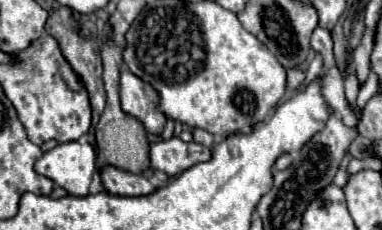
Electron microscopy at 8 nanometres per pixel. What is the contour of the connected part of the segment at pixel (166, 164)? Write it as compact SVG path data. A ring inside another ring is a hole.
M179 137L157 141L157 143L151 143L149 147L151 169L159 169L169 177L173 177L185 171L185 167L193 167L197 163L209 161L209 151L211 149L205 145L199 145L195 141L185 143Z

